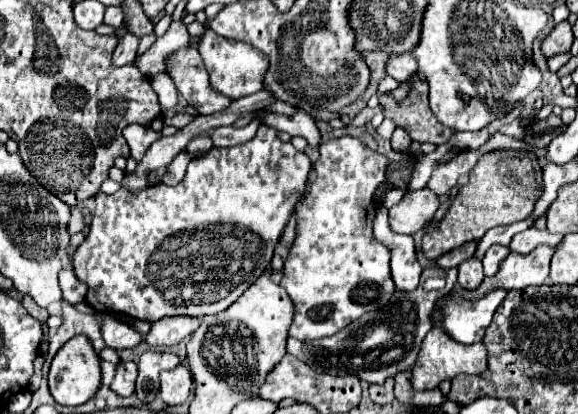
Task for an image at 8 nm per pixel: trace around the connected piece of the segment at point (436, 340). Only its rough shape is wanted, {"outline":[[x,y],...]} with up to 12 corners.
{"outline":[[433,327],[411,367],[413,389],[483,373],[483,343],[463,345]]}

